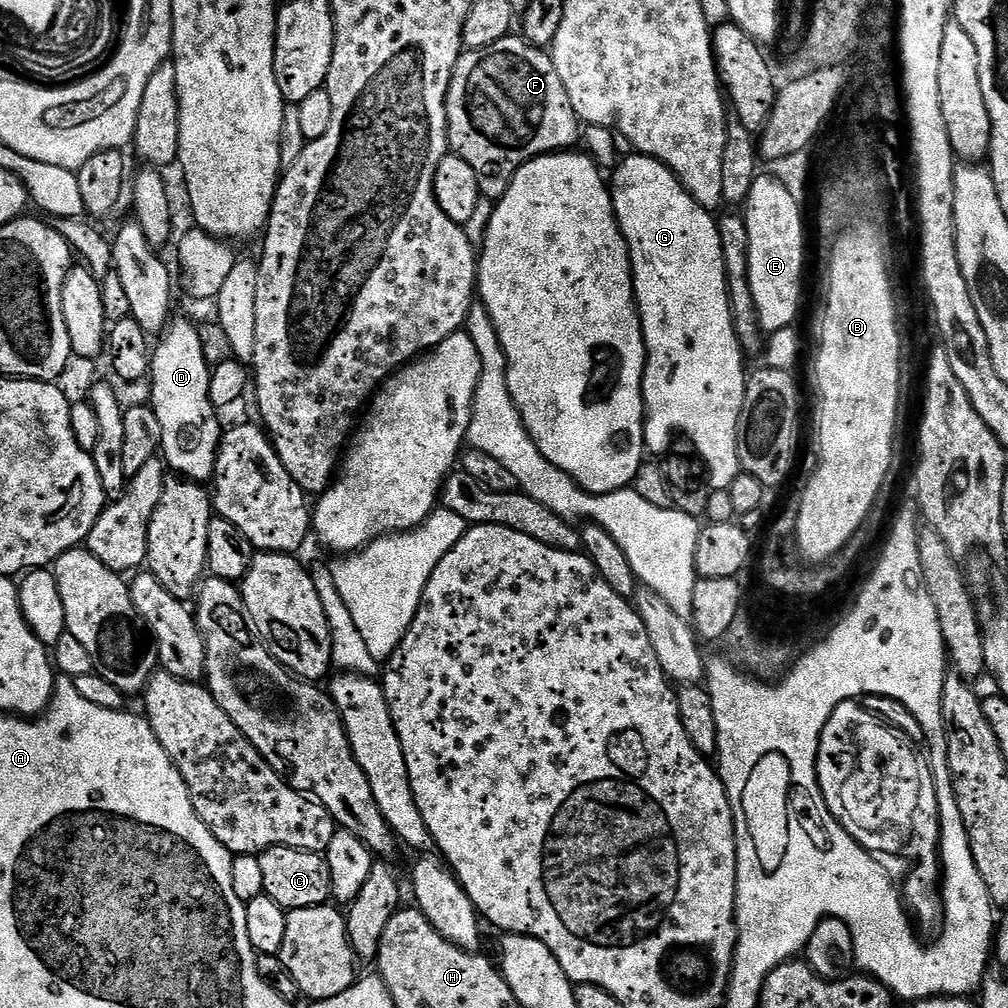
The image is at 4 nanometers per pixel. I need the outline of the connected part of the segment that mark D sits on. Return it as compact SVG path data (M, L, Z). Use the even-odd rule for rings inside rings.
M173 319L159 337L160 345L152 352L152 400L150 407L162 422L159 451L173 473L185 480L208 482L216 475L216 451L220 448L221 413L210 402L212 368L202 354L199 327L188 320Z

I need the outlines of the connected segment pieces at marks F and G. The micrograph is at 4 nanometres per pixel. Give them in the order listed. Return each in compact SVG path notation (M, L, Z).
M516 34L503 36L494 46L461 51L450 78L446 118L449 149L470 162L478 178L481 197L493 202L503 198L513 174L525 162L537 156L575 149L582 136L582 121L574 106L570 106L570 94L566 94L566 86L562 86L562 78L558 78L558 70L554 70L551 55Z
M633 154L623 157L617 163L610 176L610 191L612 193L612 205L616 211L616 220L620 223L620 232L628 243L628 256L632 259L632 289L636 291L636 310L640 313L640 325L644 331L644 447L649 453L669 451L668 443L672 440L672 431L685 432L692 439L694 447L700 451L699 459L702 461L713 489L727 488L734 482L734 478L740 475L742 469L740 459L736 453L738 442L738 422L742 414L742 402L744 401L744 385L746 383L746 371L744 372L744 360L746 353L740 348L738 334L734 330L732 321L732 303L728 300L728 279L724 269L722 258L722 242L716 229L718 220L709 209L695 200L680 184L680 180L661 160L653 156Z

